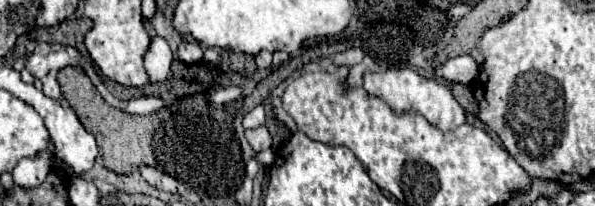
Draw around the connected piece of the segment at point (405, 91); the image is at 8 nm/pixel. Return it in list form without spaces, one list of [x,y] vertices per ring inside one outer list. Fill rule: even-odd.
[[[401,66],[397,70],[387,70],[387,72],[365,72],[363,88],[367,90],[369,96],[383,98],[391,106],[391,110],[395,110],[397,114],[403,114],[403,112],[421,114],[435,128],[439,128],[443,132],[455,130],[455,128],[459,128],[465,122],[465,112],[457,104],[457,100],[449,92],[449,88],[439,84],[439,82],[435,82],[435,80],[429,80],[429,78],[423,78],[423,76],[415,76],[415,72],[411,68],[403,68]]]

